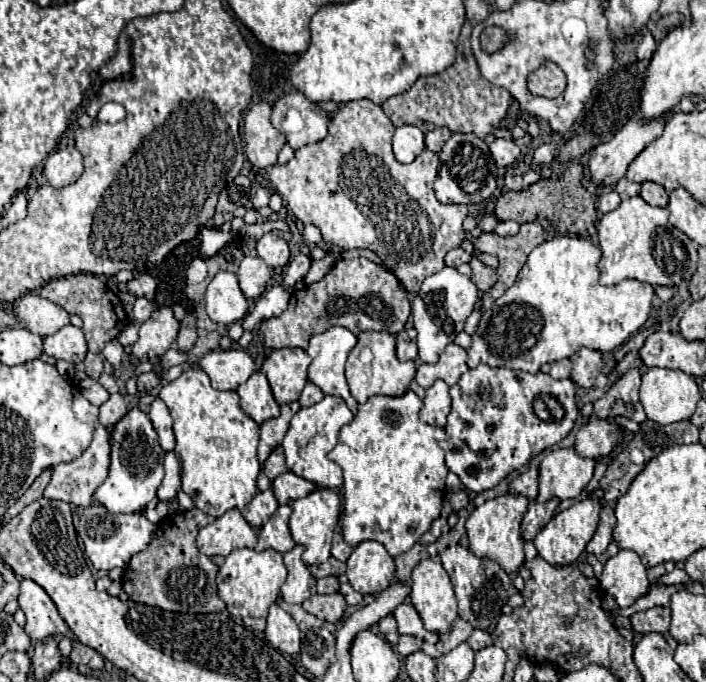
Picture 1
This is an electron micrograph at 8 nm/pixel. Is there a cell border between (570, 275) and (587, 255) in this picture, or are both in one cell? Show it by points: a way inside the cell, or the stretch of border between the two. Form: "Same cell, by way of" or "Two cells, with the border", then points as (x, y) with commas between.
Same cell, by way of (573, 262)

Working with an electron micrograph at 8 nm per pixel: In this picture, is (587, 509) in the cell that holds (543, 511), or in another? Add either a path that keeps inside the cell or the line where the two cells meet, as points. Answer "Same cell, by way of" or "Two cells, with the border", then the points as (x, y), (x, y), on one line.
Two cells, with the border (533, 540), (563, 505)

